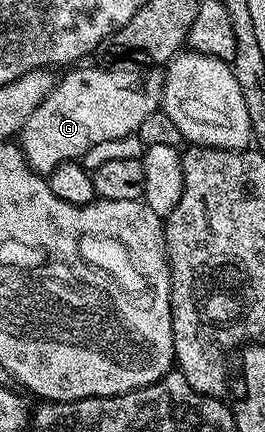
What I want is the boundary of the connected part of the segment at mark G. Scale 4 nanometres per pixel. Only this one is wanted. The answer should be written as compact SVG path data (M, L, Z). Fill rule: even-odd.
M86 65L72 68L75 70L65 74L63 78L60 76L51 94L23 124L21 148L32 170L40 175L52 173L65 161L82 159L89 147L97 147L97 143L105 143L105 139L121 139L138 134L143 120L149 119L149 115L153 115L160 108L164 74L155 70L158 68L142 69L139 65L115 65L112 69L98 69L95 65Z

